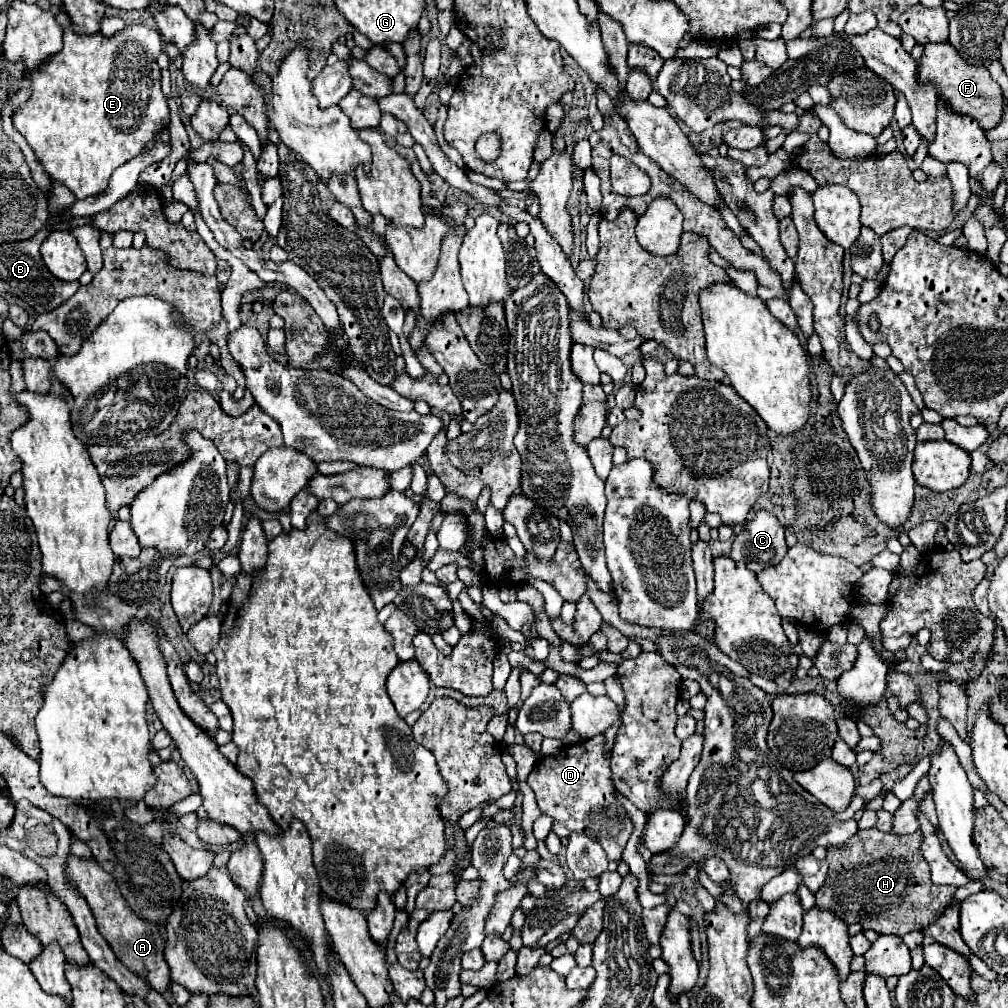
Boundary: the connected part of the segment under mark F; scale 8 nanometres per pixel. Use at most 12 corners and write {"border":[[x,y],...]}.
{"border":[[949,43],[925,45],[919,81],[983,131],[999,125],[1003,95],[985,67]]}

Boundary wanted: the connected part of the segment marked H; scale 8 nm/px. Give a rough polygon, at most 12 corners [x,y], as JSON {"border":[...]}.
{"border":[[921,831],[829,847],[815,893],[847,925],[899,937],[937,921]]}

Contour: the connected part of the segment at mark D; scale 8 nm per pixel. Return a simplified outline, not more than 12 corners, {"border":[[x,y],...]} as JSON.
{"border":[[603,737],[541,757],[527,777],[553,833],[619,861],[633,823]]}

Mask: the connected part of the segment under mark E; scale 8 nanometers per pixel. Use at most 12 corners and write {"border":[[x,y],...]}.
{"border":[[73,33],[13,115],[75,199],[169,127],[161,35]]}

